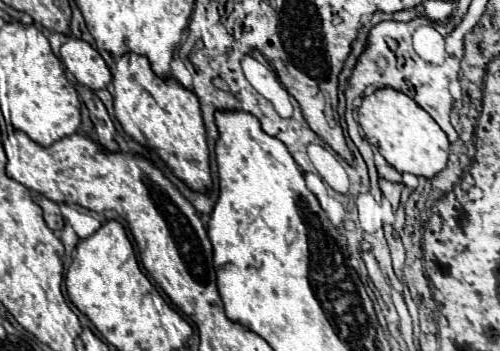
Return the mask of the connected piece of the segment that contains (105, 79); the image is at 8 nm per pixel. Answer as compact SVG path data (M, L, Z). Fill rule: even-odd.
M69 38L61 46L61 56L75 80L91 90L103 90L113 80L101 54L85 40Z

